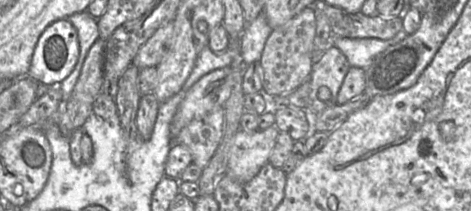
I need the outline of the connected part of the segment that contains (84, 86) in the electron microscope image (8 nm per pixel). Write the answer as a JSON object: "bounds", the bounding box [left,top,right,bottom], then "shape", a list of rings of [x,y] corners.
{"bounds":[52,39,106,136],"shape":[[[97,39],[91,46],[80,75],[67,101],[60,101],[52,119],[64,136],[70,136],[93,112],[92,105],[101,93],[104,78],[106,41]]]}

